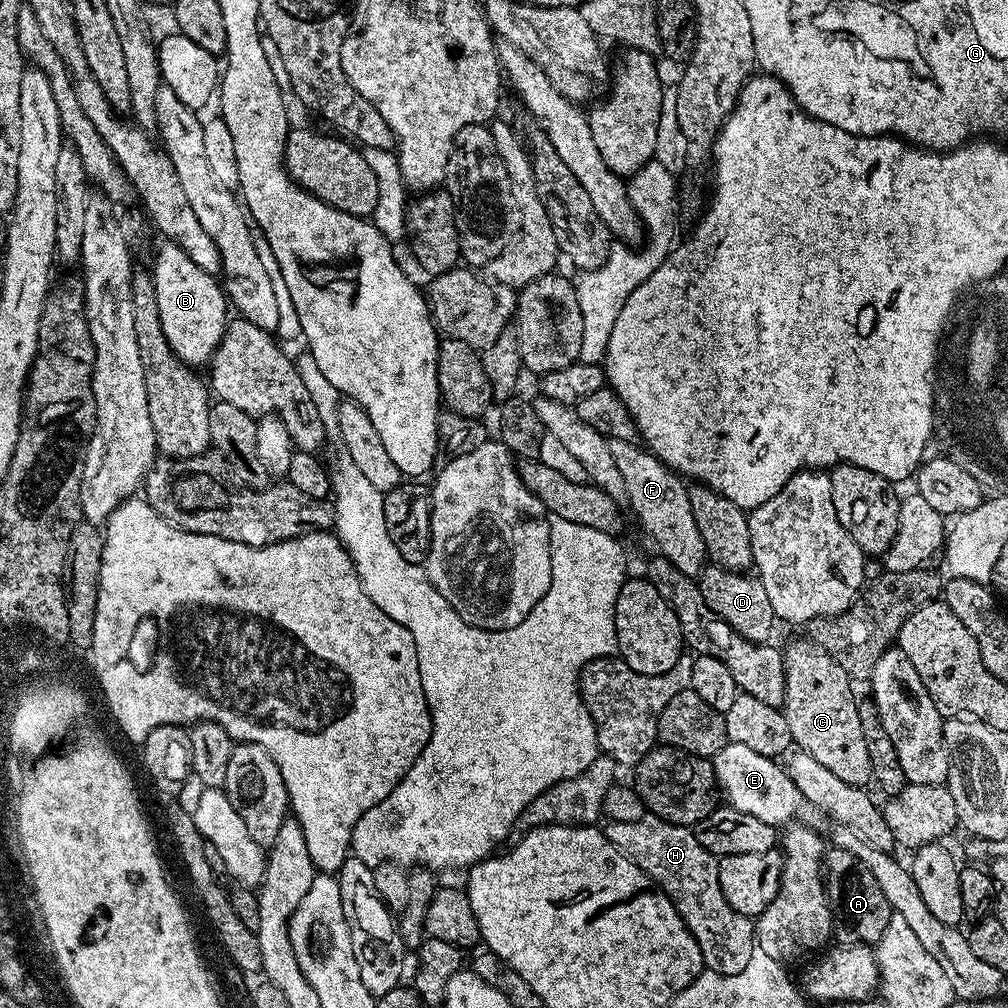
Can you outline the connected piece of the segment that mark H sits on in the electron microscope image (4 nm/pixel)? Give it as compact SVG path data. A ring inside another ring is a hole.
M646 814L634 822L613 820L605 825L602 828L604 837L623 856L630 858L630 862L637 864L648 875L649 881L670 898L682 922L690 930L694 942L698 942L698 950L704 959L705 969L727 976L733 976L738 974L738 970L743 970L746 962L750 962L750 954L758 947L753 921L747 916L738 914L738 910L734 910L730 902L726 902L720 885L720 861L714 854L710 854L710 850L706 850L706 846L702 846L702 842L698 842L695 831L691 827L666 822L651 814Z

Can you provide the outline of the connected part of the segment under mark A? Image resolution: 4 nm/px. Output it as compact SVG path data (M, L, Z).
M835 846L829 847L825 851L822 871L826 877L828 902L832 906L832 923L835 935L837 937L844 936L842 938L844 944L866 944L869 946L879 944L882 934L894 913L890 902L886 902L886 894L882 894L882 890L878 890L878 882L874 882L874 874L870 874L867 866L857 856L850 854L850 850Z

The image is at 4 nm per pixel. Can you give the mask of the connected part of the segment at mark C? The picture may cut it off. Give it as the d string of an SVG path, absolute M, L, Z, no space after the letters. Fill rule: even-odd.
M807 638L794 641L789 648L783 649L783 653L786 698L782 711L790 726L793 745L799 751L810 754L810 758L815 758L820 765L826 766L826 770L842 778L842 782L867 785L872 780L870 750L866 750L866 734L862 734L862 718L858 718L858 696L852 693L852 677L846 674L846 670L842 670L838 662L834 662L834 658L830 658L830 654L826 654L826 650L822 650Z

